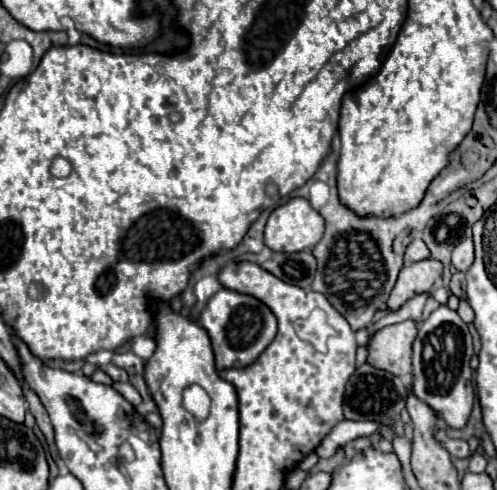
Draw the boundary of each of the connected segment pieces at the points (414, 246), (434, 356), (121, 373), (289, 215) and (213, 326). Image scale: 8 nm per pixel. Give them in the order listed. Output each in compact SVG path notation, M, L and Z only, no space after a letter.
M416 237L408 247L406 247L406 253L404 253L404 263L414 263L414 261L422 261L422 259L428 259L428 247L424 247L424 241L420 237Z
M440 305L430 317L420 325L418 337L414 341L414 361L412 361L412 375L414 385L412 391L416 397L424 399L438 415L444 419L448 427L460 429L466 425L472 403L474 403L474 389L472 389L472 337L468 325L446 305Z
M108 363L108 365L100 365L100 369L102 369L104 373L108 373L114 381L128 381L128 373L126 373L124 369L112 365L112 363Z
M302 197L276 207L266 223L264 241L272 251L296 253L312 249L324 233L324 219Z
M220 289L214 293L200 315L200 325L208 331L216 355L216 369L230 369L238 363L238 367L252 365L258 355L270 345L276 337L276 317L274 313L256 297L244 295L232 289Z

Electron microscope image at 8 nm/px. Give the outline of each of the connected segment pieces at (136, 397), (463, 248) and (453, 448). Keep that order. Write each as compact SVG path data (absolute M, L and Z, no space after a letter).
M112 383L112 387L120 393L120 395L124 395L134 407L138 407L140 403L142 403L142 397L140 397L140 393L130 385L130 383Z
M472 239L460 241L460 243L454 247L454 251L452 251L452 265L454 265L458 271L468 271L468 267L472 265L472 259L474 259Z
M440 427L436 437L440 439L440 443L444 443L444 447L450 451L452 457L470 457L468 443L464 439L448 439L446 433L444 433L444 427Z

